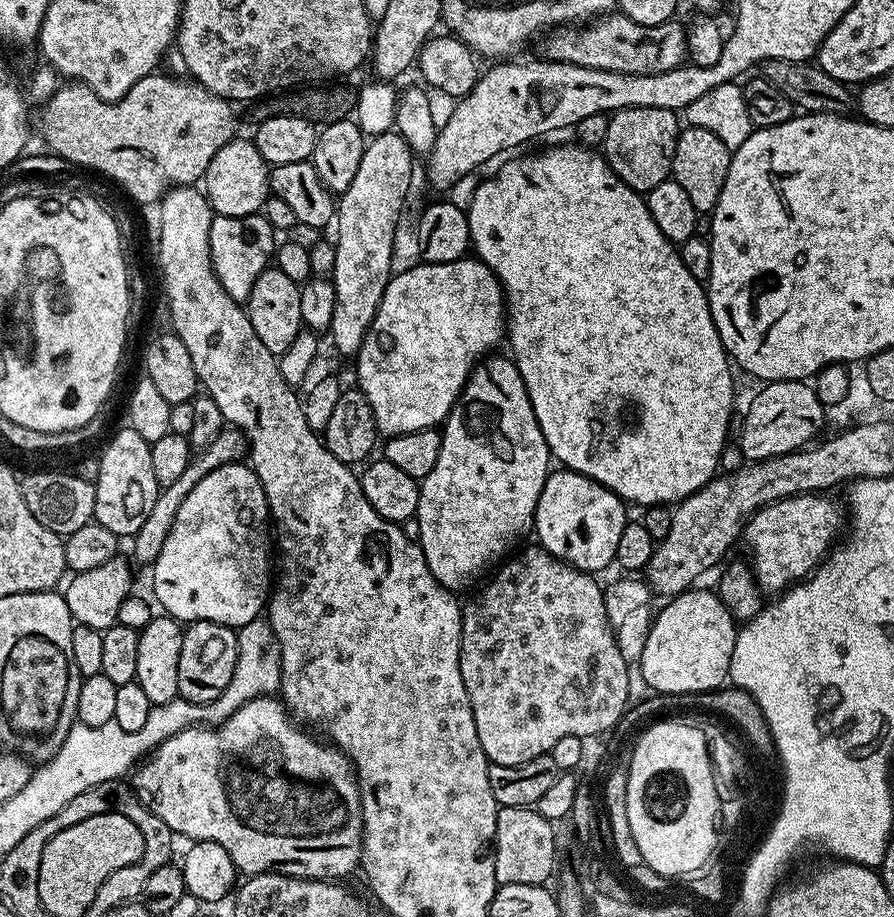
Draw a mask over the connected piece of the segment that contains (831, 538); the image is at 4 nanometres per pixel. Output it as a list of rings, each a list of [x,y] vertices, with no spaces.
[[[806,492],[802,496],[775,500],[765,508],[759,508],[744,525],[742,540],[748,543],[747,555],[761,593],[780,594],[803,581],[819,568],[820,561],[837,543],[840,527],[846,524],[846,512],[828,496],[831,495]]]

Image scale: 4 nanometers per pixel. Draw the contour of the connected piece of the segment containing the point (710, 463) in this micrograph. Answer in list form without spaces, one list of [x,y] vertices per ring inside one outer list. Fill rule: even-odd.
[[[579,143],[560,144],[533,156],[520,156],[504,164],[488,181],[477,183],[472,201],[466,209],[470,226],[470,248],[478,259],[500,280],[506,301],[506,344],[512,347],[511,359],[516,361],[530,398],[538,426],[548,443],[549,453],[561,460],[565,469],[581,472],[597,480],[629,505],[672,506],[694,494],[717,475],[720,455],[728,440],[728,423],[732,420],[732,403],[736,388],[728,369],[730,357],[725,352],[718,330],[712,321],[705,285],[690,274],[680,257],[677,245],[670,243],[658,230],[658,222],[648,209],[647,199],[635,192],[614,174],[599,151]]]

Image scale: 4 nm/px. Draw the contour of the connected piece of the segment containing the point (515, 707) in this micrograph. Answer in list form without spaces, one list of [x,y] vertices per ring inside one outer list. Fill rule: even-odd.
[[[533,546],[525,552],[517,551],[511,558],[505,559],[499,565],[500,573],[462,608],[460,621],[460,669],[462,682],[466,686],[466,694],[470,698],[470,706],[474,714],[474,726],[478,730],[478,742],[482,742],[482,750],[486,758],[498,766],[518,766],[522,762],[530,762],[539,756],[547,756],[562,742],[562,738],[599,736],[607,734],[628,708],[627,704],[627,666],[622,658],[622,650],[618,650],[618,642],[608,625],[604,588],[595,575],[582,572],[578,568],[550,555],[546,549]]]

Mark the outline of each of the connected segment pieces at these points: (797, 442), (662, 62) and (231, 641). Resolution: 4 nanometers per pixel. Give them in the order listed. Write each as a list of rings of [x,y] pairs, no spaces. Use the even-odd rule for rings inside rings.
[[[777,380],[765,383],[761,388],[764,389],[753,398],[740,428],[740,452],[745,461],[769,460],[787,452],[798,452],[821,435],[826,407],[811,383]]]
[[[616,10],[583,26],[557,26],[547,33],[543,55],[563,64],[577,64],[607,72],[626,74],[662,74],[685,63],[688,56],[688,33],[685,25],[673,18],[658,26],[642,26]]]
[[[191,621],[184,628],[182,654],[178,654],[179,699],[189,704],[214,702],[230,686],[234,666],[238,662],[237,629],[214,622]]]

